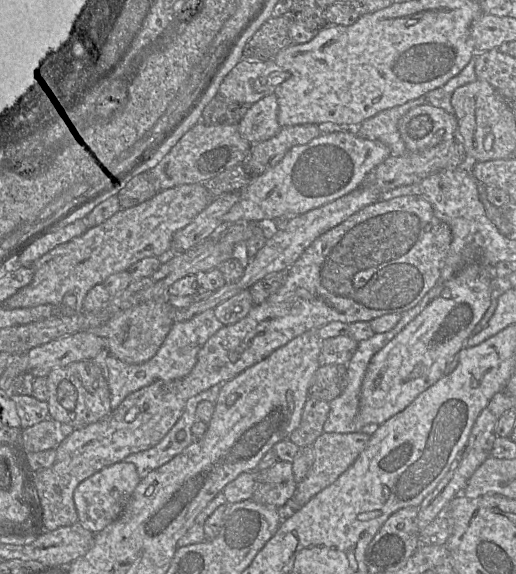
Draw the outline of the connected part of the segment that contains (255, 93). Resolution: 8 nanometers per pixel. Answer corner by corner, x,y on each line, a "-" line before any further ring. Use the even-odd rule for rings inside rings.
242,59
225,76
218,94
230,101
252,105
275,90
273,85
259,84
260,78
282,70
273,59

